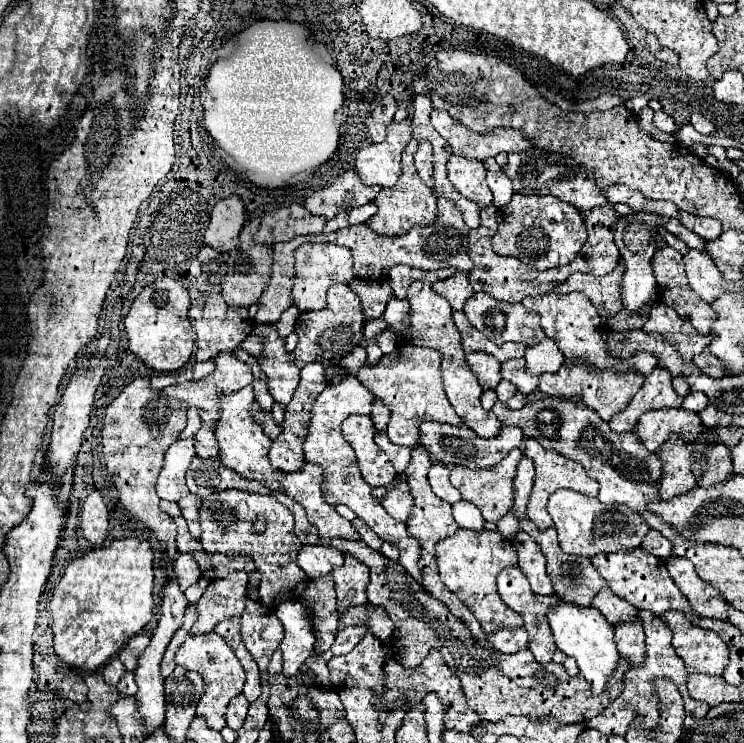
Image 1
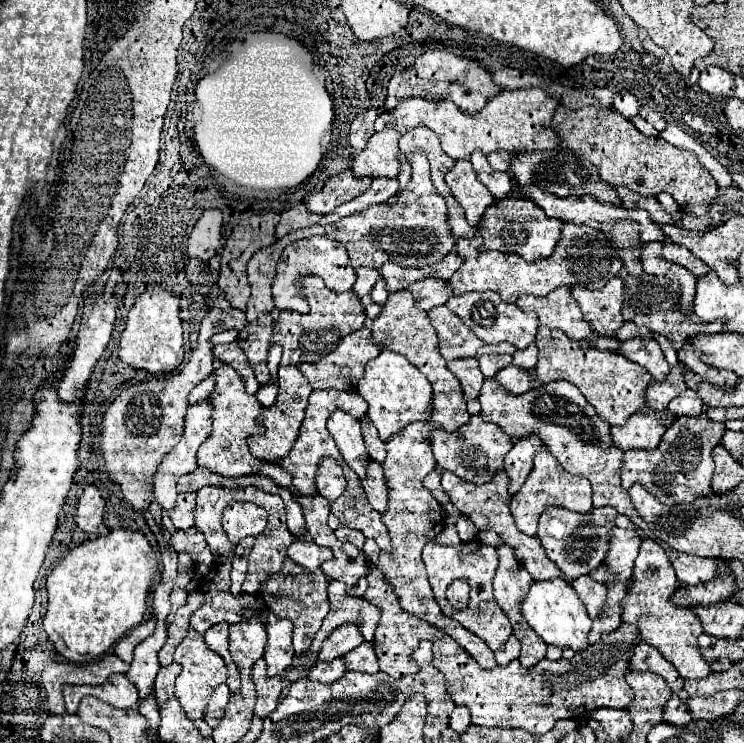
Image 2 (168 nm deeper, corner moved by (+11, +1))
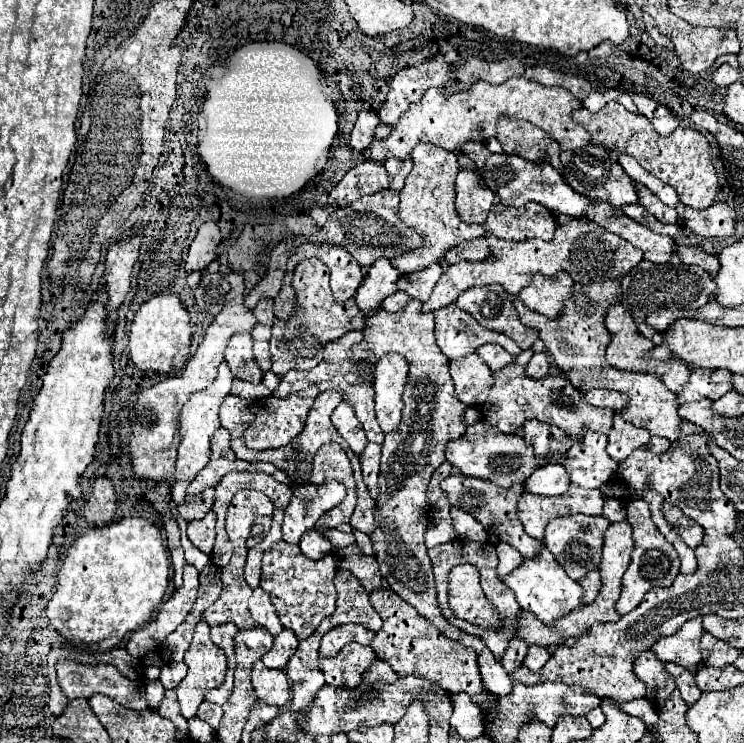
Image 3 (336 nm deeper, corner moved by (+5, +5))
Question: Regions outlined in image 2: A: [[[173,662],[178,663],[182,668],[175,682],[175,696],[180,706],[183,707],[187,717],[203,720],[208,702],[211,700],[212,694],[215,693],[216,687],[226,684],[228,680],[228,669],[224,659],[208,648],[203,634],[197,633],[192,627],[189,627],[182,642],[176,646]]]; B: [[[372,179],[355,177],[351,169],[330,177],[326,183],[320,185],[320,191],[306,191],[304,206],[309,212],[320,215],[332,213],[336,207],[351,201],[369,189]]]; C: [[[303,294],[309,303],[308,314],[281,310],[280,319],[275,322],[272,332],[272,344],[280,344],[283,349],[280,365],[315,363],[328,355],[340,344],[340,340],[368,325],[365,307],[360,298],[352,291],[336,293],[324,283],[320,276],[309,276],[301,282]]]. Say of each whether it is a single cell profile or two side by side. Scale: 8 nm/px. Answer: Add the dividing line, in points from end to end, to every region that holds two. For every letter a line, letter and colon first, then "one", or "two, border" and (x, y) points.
A: one
B: one
C: one

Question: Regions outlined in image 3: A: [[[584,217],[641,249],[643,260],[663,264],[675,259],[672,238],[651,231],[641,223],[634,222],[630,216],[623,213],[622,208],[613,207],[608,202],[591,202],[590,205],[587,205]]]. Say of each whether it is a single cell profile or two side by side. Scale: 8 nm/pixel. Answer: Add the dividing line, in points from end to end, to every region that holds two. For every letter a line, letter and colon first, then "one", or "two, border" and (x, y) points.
A: one

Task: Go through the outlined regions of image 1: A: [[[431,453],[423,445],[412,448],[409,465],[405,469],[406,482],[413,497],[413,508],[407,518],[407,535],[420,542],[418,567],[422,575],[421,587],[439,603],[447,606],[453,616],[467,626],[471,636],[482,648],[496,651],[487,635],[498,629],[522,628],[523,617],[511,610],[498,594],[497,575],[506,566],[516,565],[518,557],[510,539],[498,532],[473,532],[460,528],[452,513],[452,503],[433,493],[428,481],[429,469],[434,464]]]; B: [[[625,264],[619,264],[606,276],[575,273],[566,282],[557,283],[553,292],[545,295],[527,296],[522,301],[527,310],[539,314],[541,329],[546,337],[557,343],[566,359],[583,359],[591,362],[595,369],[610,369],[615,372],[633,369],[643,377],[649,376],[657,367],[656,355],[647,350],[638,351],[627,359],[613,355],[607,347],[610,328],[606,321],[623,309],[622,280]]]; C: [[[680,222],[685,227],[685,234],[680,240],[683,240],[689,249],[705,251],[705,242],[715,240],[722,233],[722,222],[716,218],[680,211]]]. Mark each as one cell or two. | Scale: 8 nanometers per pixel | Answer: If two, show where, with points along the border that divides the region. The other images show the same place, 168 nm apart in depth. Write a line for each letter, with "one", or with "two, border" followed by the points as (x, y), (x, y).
A: two, border (459, 529), (441, 539), (434, 546), (436, 570), (442, 583), (468, 608), (486, 635)
B: two, border (554, 292), (569, 293), (571, 291), (580, 291), (605, 321)
C: two, border (685, 228), (697, 233), (705, 241)

